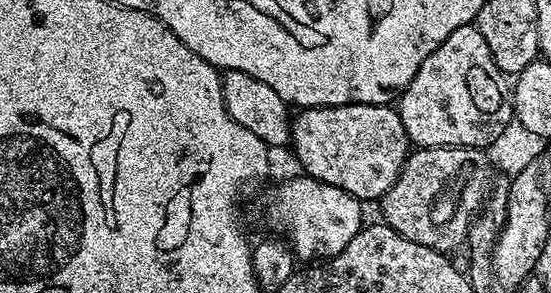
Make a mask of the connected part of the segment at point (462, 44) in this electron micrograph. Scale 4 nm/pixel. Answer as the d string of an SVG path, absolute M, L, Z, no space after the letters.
M465 24L460 26L460 30L452 30L452 34L448 34L448 38L444 38L444 42L440 42L440 46L436 46L436 50L432 50L432 54L428 54L428 58L424 58L424 62L420 62L420 70L416 70L416 78L412 78L412 82L408 82L408 86L403 90L401 96L397 97L396 107L400 114L400 122L404 122L404 130L406 136L410 139L414 148L480 148L489 149L490 143L508 124L514 115L514 105L512 103L512 92L508 87L507 77L496 66L496 62L492 58L492 50L488 50L488 42L484 42L484 34L480 34L480 30L474 24Z

